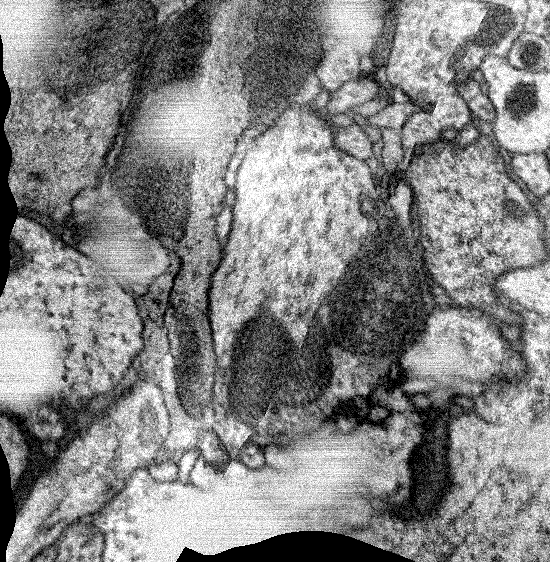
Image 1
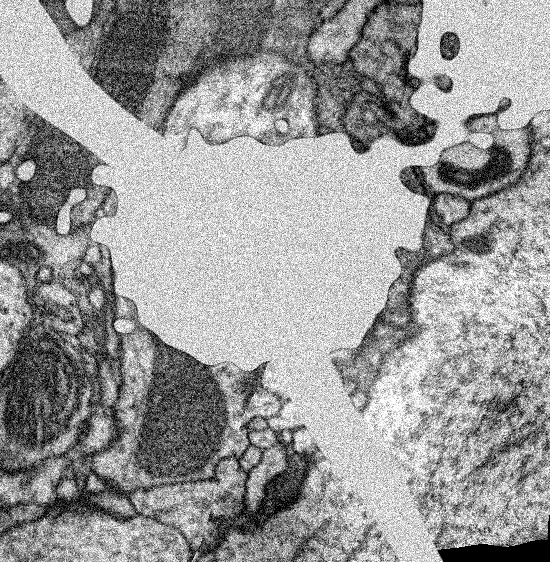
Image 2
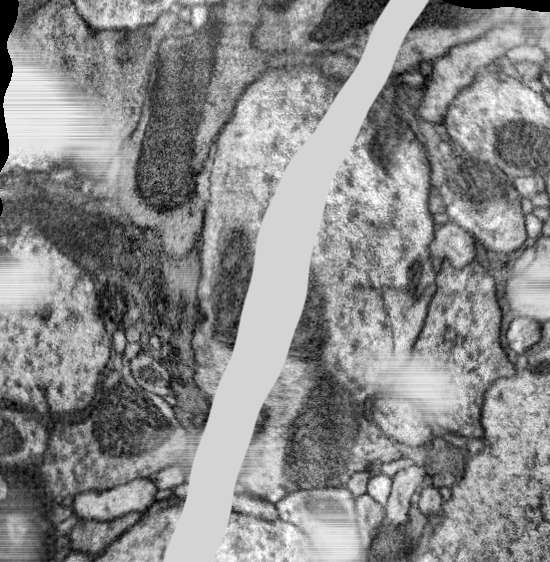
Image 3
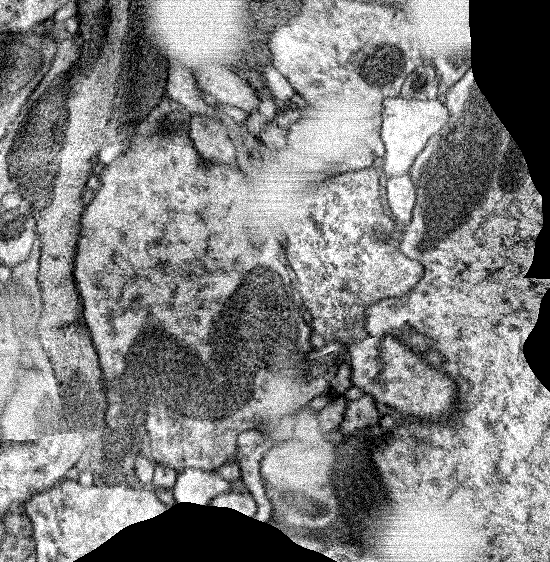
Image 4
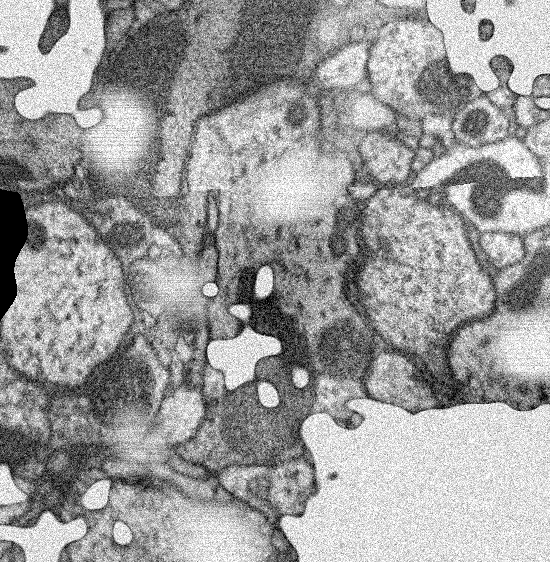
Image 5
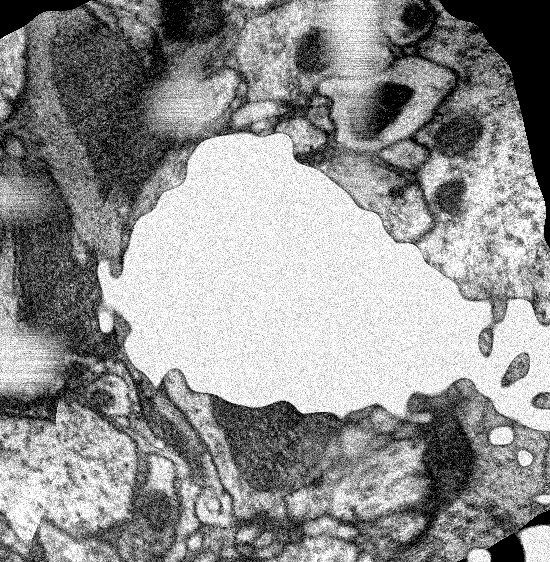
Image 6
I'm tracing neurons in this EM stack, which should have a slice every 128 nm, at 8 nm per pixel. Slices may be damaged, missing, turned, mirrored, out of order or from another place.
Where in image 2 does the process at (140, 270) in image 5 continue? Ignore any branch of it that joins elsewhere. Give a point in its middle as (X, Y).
(61, 305)

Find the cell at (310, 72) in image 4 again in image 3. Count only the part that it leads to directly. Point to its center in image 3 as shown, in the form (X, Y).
(509, 124)

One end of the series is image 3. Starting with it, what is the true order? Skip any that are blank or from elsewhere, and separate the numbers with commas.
3, 2, 5, 6, 1, 4

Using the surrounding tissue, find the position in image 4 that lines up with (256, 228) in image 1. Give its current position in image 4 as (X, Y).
(125, 218)

